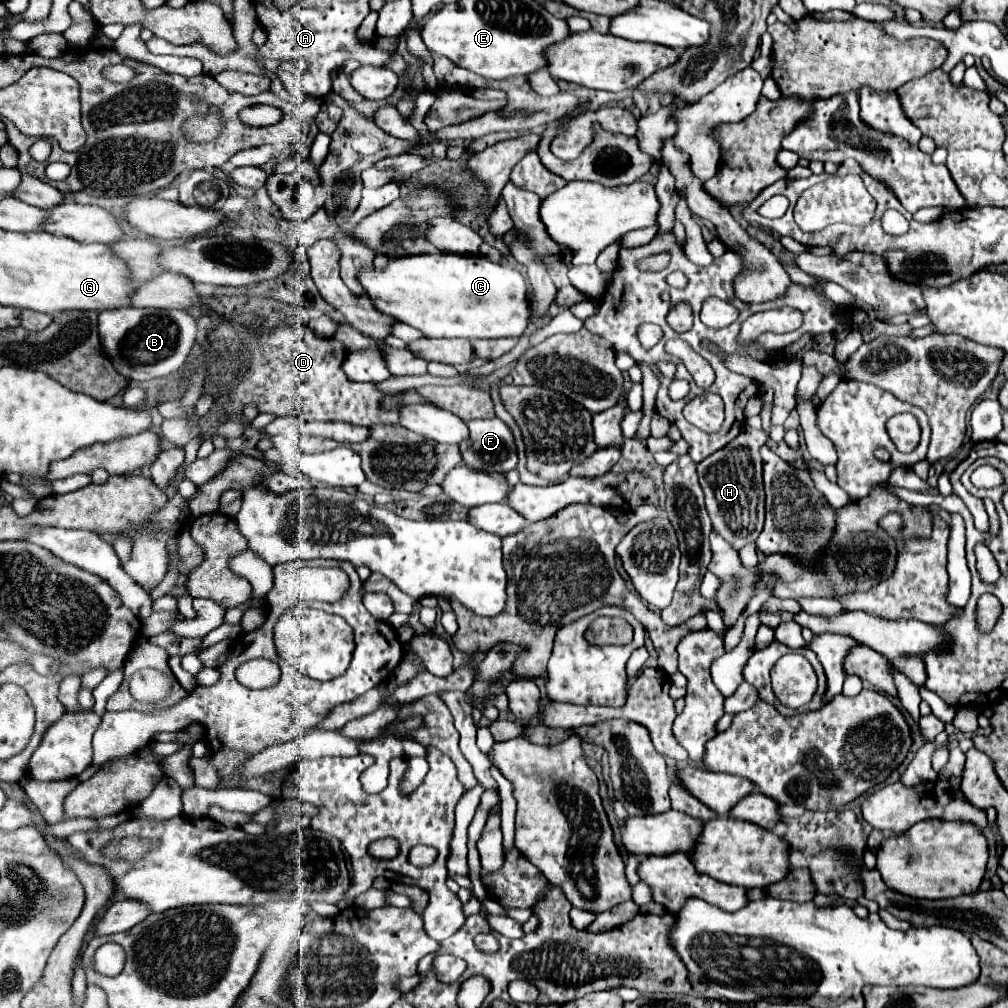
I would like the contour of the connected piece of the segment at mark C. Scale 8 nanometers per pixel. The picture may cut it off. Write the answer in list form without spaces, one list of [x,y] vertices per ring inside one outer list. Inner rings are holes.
[[[430,253],[430,255],[414,255],[390,259],[386,269],[366,267],[358,273],[360,285],[366,289],[366,295],[374,301],[376,309],[396,317],[400,323],[406,323],[426,337],[442,337],[442,339],[514,339],[520,337],[530,319],[532,309],[528,301],[528,285],[524,277],[510,267],[488,261],[484,255],[456,255],[456,253]]]

